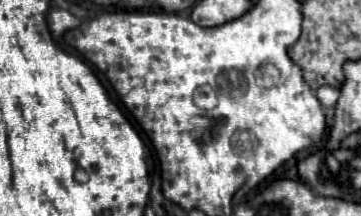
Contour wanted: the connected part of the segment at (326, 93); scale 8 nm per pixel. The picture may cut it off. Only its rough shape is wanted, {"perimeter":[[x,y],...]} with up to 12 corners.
{"perimeter":[[332,86],[316,90],[318,100],[326,108],[334,108],[340,92]]}

